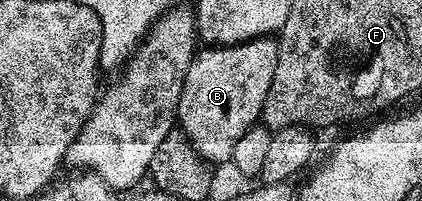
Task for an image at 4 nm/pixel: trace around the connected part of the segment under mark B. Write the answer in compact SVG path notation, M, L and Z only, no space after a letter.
M272 37L251 39L233 47L208 45L192 56L176 117L179 130L186 133L206 162L227 164L242 133L263 116L266 93L270 93L270 81L274 81L274 65L277 63L278 42Z

